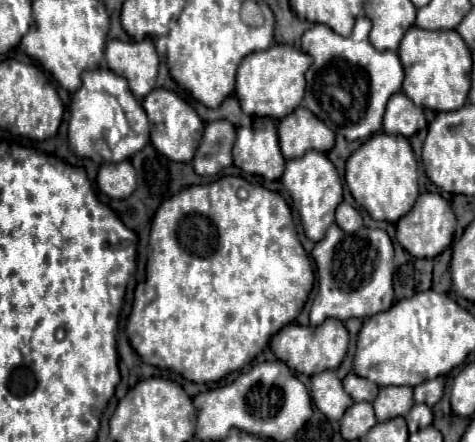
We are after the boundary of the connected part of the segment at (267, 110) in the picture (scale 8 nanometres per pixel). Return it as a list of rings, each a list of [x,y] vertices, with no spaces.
[[[285,43],[273,45],[267,51],[247,55],[239,65],[237,87],[235,87],[235,95],[241,103],[241,109],[247,115],[283,119],[283,115],[289,115],[303,99],[305,71],[309,65],[311,65],[311,55]]]

